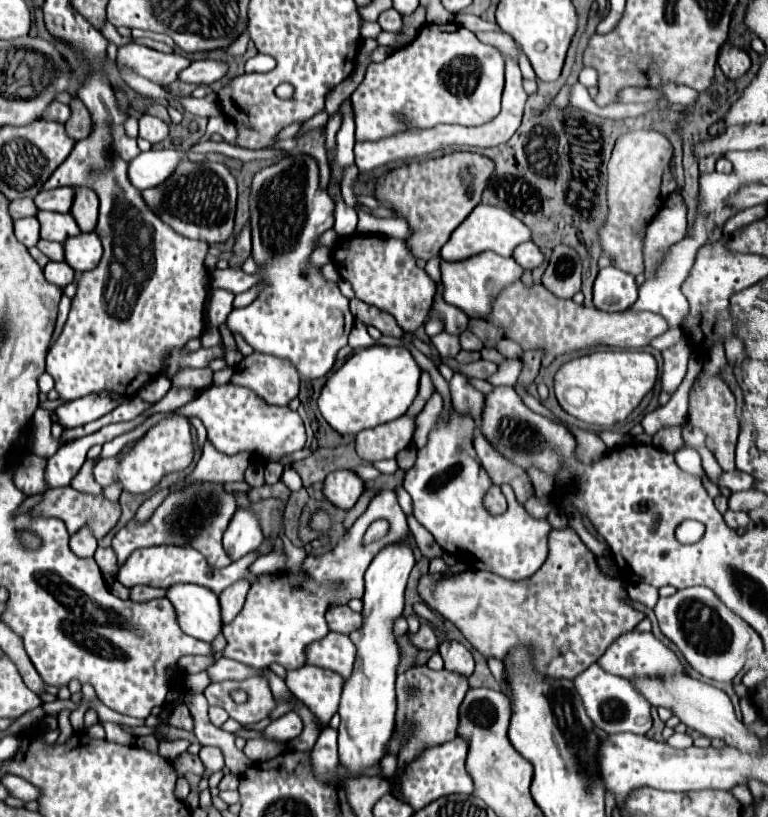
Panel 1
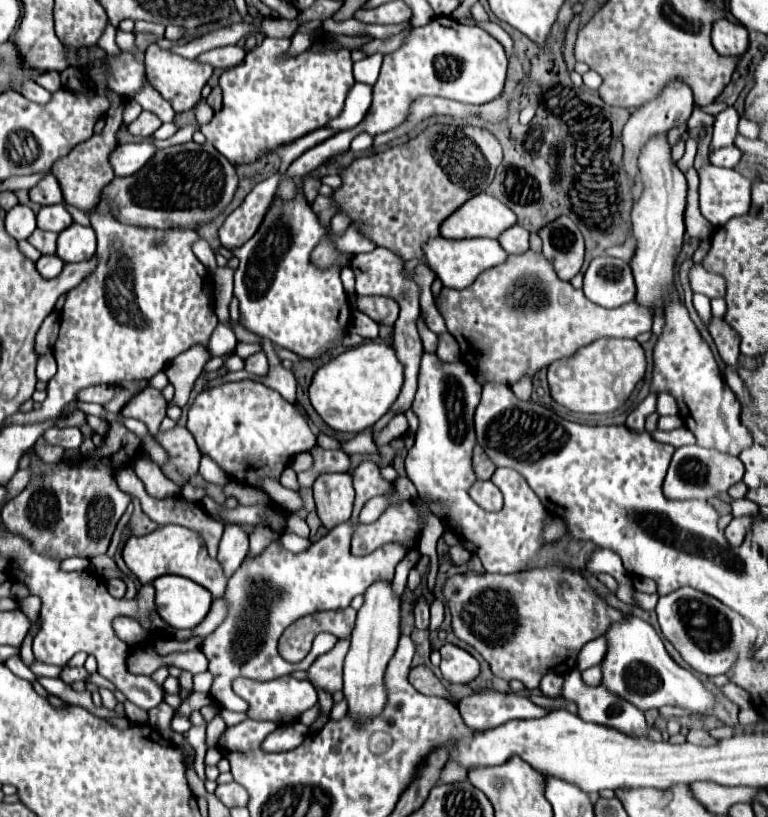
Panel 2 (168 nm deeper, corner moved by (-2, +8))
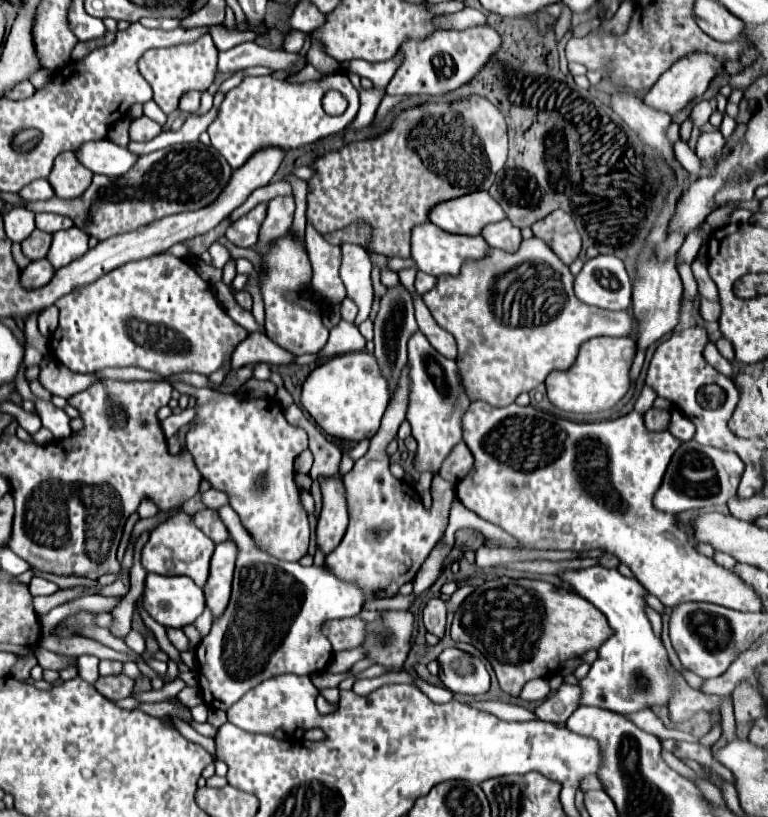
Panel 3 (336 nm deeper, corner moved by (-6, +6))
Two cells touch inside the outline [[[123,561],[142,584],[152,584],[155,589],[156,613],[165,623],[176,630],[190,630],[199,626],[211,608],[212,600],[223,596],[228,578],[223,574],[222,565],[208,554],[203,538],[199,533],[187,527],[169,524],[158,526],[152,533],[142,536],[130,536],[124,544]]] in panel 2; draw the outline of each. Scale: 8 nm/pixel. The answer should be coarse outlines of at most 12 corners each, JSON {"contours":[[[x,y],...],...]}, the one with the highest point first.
{"contours":[[[169,524],[130,536],[122,556],[142,584],[180,575],[220,599],[228,578],[201,535]],[[180,575],[152,581],[156,613],[176,630],[199,626],[211,592]]]}

